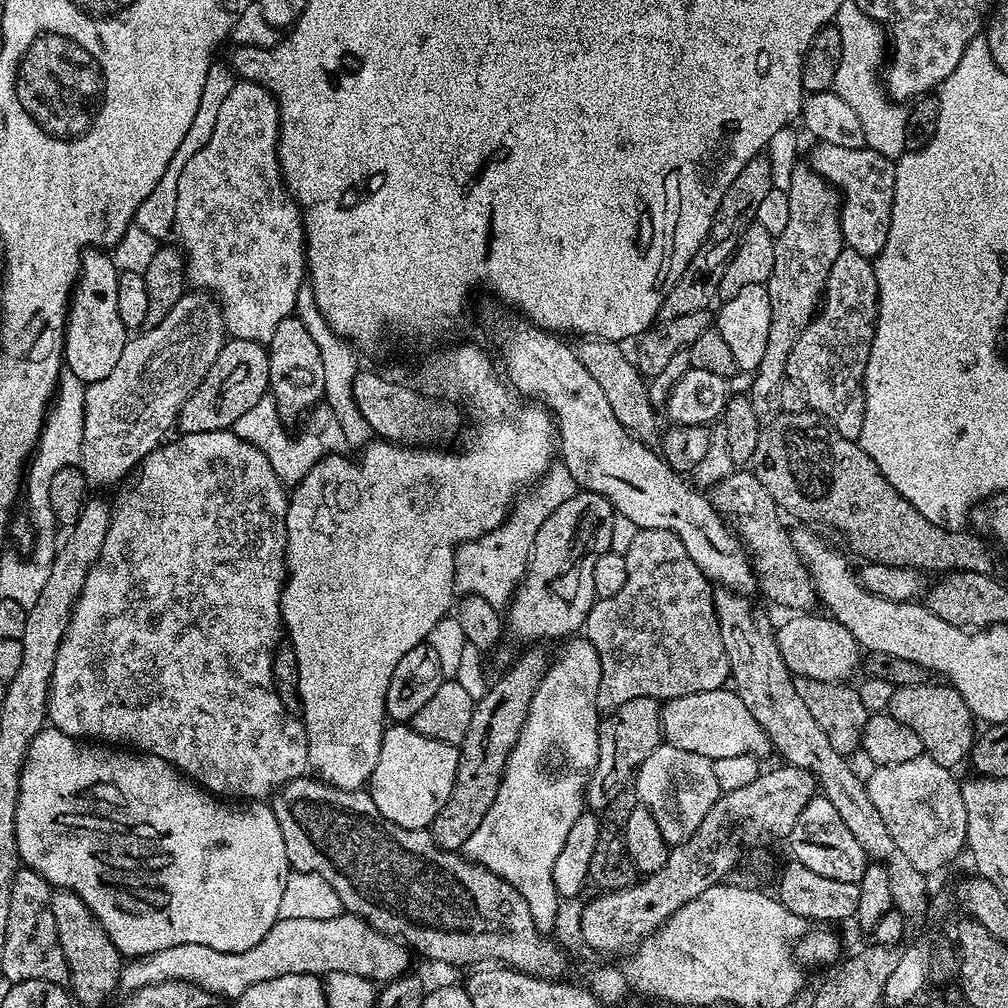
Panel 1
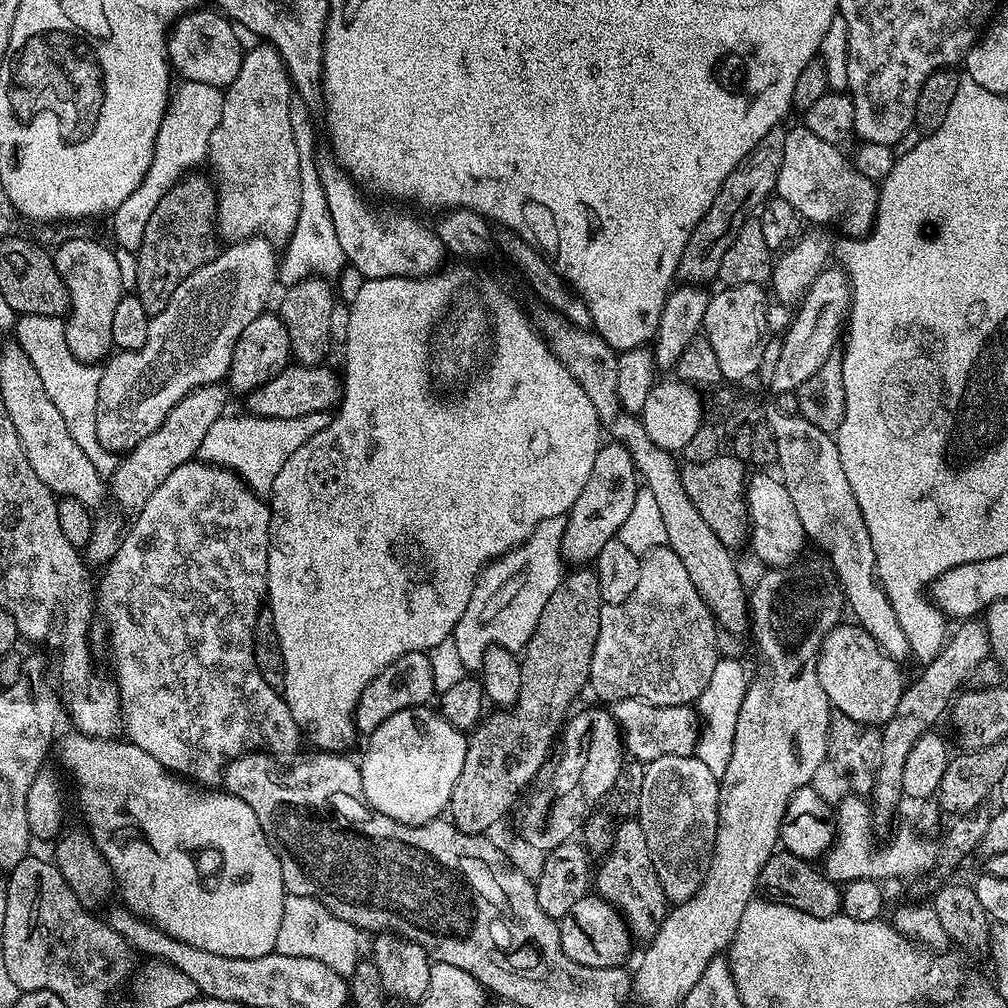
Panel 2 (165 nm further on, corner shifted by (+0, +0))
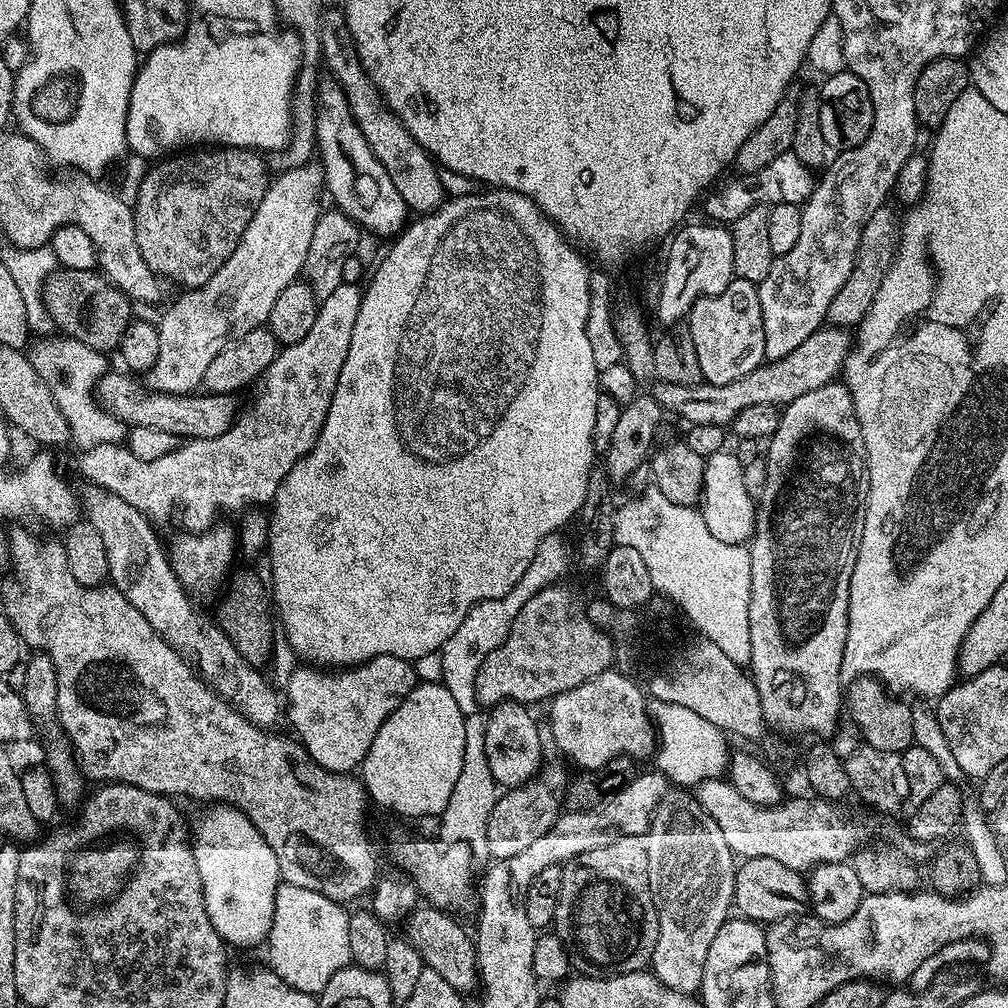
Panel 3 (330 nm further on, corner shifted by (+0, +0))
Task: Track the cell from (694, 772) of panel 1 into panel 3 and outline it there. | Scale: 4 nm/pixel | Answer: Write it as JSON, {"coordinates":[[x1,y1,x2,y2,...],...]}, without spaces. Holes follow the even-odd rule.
{"coordinates":[[676,796,661,803,652,816,644,845,650,862,650,890,658,914,658,942,650,971,670,990,696,994,706,954,710,954,710,942,714,942,714,934,722,930,734,908,738,860,726,846,718,824,689,797,688,800]]}

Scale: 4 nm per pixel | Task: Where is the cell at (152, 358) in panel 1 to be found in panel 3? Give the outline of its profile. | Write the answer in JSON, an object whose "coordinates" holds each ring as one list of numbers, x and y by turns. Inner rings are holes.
{"coordinates":[[309,162,307,164,299,164,297,168,285,167,284,173,280,177,273,179,267,190,264,192,262,202,257,208,253,208,252,217,246,226,246,230,242,234,240,244,230,254,230,258,226,258,226,262,222,262,222,266,218,266,216,273,206,281,201,288,193,288,185,291,172,306,172,309,165,314,161,320,158,320,158,362,154,362,154,366,146,373,148,380,147,387,153,392,169,392,175,396,192,394,197,391,204,383,204,375,206,374,206,366,210,366,210,362,214,362,214,358,218,358,218,354,230,342,234,342,238,338,242,338,242,334,250,334,250,330,267,325,270,310,274,310,274,302,278,302,278,294,282,294,282,290,286,290,286,286,297,283,301,279,304,263,306,262,306,250,310,250,310,237,314,235,314,226,318,222,322,205,320,205,320,192,325,191,324,186,324,169,319,163]]}

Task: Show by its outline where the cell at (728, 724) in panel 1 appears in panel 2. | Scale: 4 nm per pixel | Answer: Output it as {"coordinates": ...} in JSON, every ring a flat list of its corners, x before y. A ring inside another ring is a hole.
{"coordinates":[[618,700,611,705,612,717,620,728,627,755,636,762,657,760,663,756,691,756,702,729,697,713,688,706,654,706,641,700]]}

